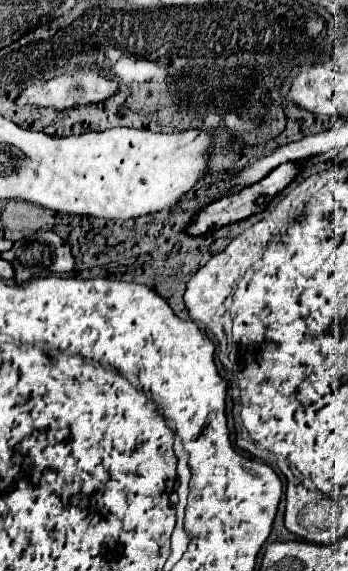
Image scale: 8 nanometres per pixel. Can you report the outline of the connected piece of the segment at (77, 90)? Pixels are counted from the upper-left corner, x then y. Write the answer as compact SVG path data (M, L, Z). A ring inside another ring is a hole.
M79 70L75 74L63 74L57 76L41 86L27 86L19 96L17 104L19 106L37 106L37 108L55 108L55 110L71 110L77 106L87 106L87 104L99 104L109 100L119 92L119 84L115 80L107 80L103 76L97 76L97 72L91 70Z

